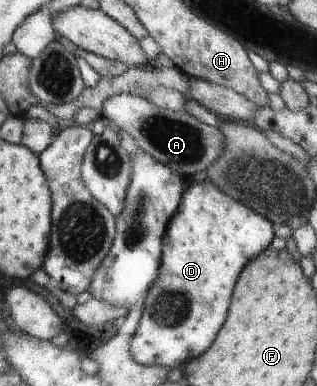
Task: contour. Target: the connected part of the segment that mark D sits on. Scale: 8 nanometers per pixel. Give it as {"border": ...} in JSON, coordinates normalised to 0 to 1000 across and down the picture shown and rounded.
{"border":[[[656,466],[634,477],[593,469],[558,549],[533,573],[514,614],[495,725],[470,744],[448,782],[451,808],[413,876],[410,917],[420,933],[451,948],[543,956],[568,953],[593,933],[640,917],[672,891],[685,855],[697,855],[716,824],[735,741],[770,689],[811,668],[868,617],[864,583],[845,565],[830,565],[814,549],[716,508]]]}

